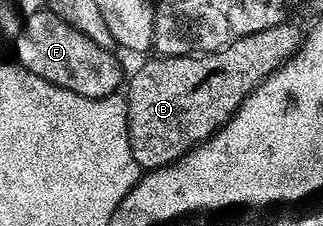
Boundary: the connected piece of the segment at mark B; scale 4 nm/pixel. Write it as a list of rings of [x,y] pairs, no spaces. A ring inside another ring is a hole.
[[[294,22],[277,24],[268,30],[236,38],[236,42],[215,52],[204,52],[197,56],[155,55],[154,60],[140,65],[131,76],[129,73],[124,88],[128,110],[128,146],[132,146],[132,158],[136,158],[139,169],[163,168],[220,130],[220,126],[228,123],[244,98],[248,98],[248,94],[260,82],[264,82],[268,74],[275,72],[283,62],[296,54],[303,35],[303,29],[298,29]]]

